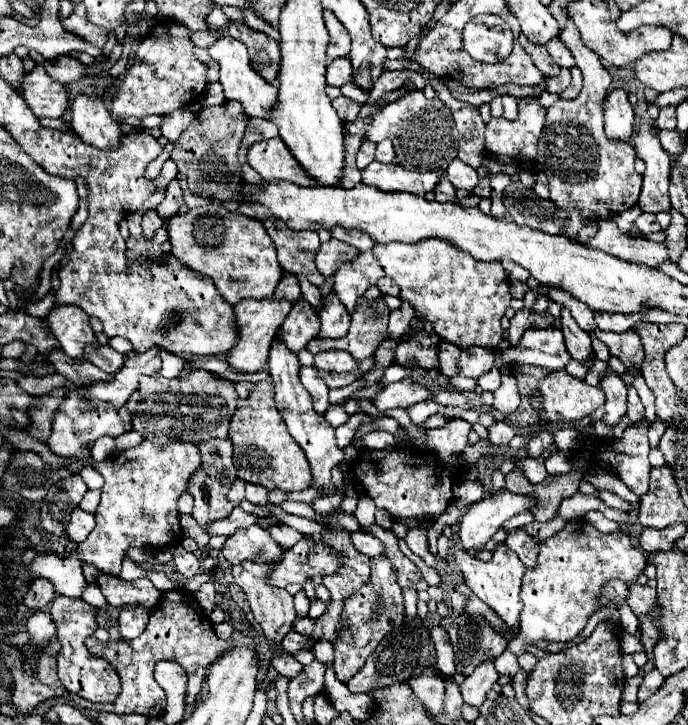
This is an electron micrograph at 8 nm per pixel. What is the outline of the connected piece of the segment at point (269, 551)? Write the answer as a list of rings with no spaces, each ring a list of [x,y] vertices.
[[[259,526],[241,528],[231,534],[221,550],[229,564],[243,564],[245,560],[251,562],[275,562],[281,558],[283,548],[271,538],[271,534]]]

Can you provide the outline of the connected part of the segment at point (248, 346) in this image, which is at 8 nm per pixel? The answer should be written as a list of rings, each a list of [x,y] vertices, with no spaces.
[[[275,294],[269,298],[249,298],[249,300],[241,300],[239,304],[235,304],[235,316],[237,316],[237,326],[239,326],[239,342],[237,346],[233,346],[233,350],[229,352],[229,364],[233,368],[239,368],[241,374],[249,374],[249,372],[259,372],[261,368],[267,366],[267,356],[269,356],[269,348],[273,342],[273,336],[277,334],[277,328],[281,326],[281,320],[285,320],[285,316],[291,312],[293,308],[293,300],[285,300],[285,298],[277,298]]]

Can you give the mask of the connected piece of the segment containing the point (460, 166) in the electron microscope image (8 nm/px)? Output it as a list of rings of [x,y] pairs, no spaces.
[[[459,158],[453,160],[453,164],[449,164],[447,178],[449,178],[451,184],[455,184],[455,188],[463,188],[463,190],[473,190],[479,182],[477,170],[471,168],[469,164],[461,162]]]

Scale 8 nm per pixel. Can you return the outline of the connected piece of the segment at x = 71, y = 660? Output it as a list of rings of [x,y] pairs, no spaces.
[[[57,596],[51,602],[51,616],[56,624],[56,638],[61,643],[61,652],[57,656],[59,662],[59,680],[61,684],[89,700],[89,702],[97,702],[97,704],[105,704],[105,700],[115,702],[115,698],[121,692],[121,680],[119,674],[113,670],[111,664],[107,664],[103,658],[95,658],[87,648],[85,648],[85,638],[91,636],[97,628],[95,622],[95,608],[87,602],[83,602],[81,598],[65,598],[65,596]]]

